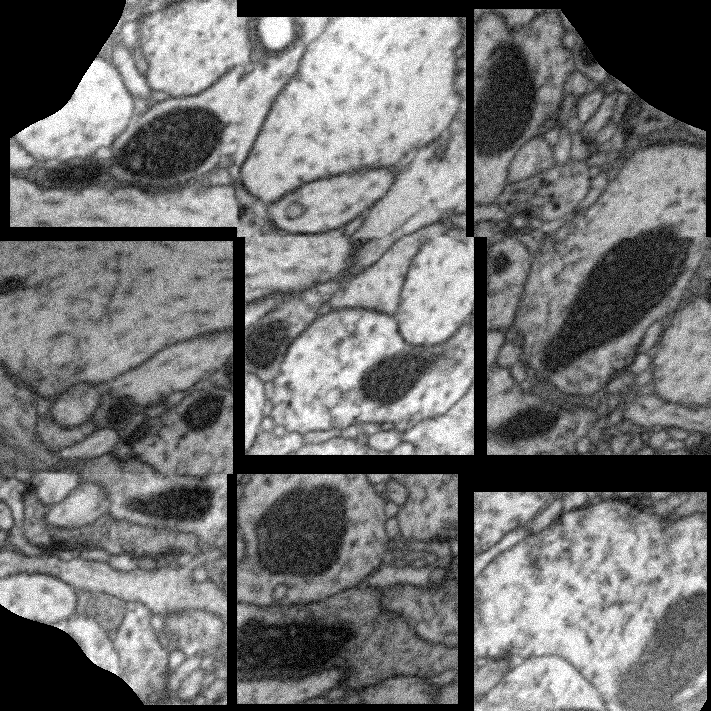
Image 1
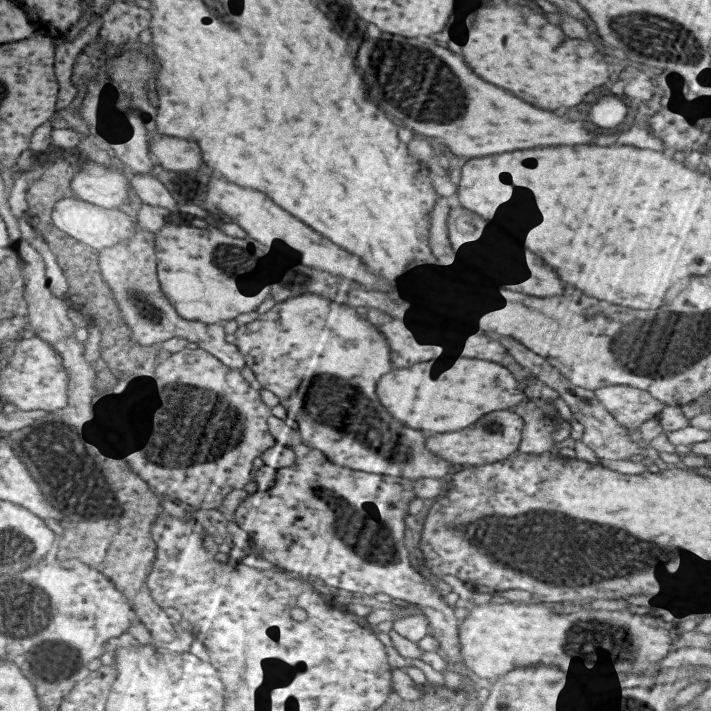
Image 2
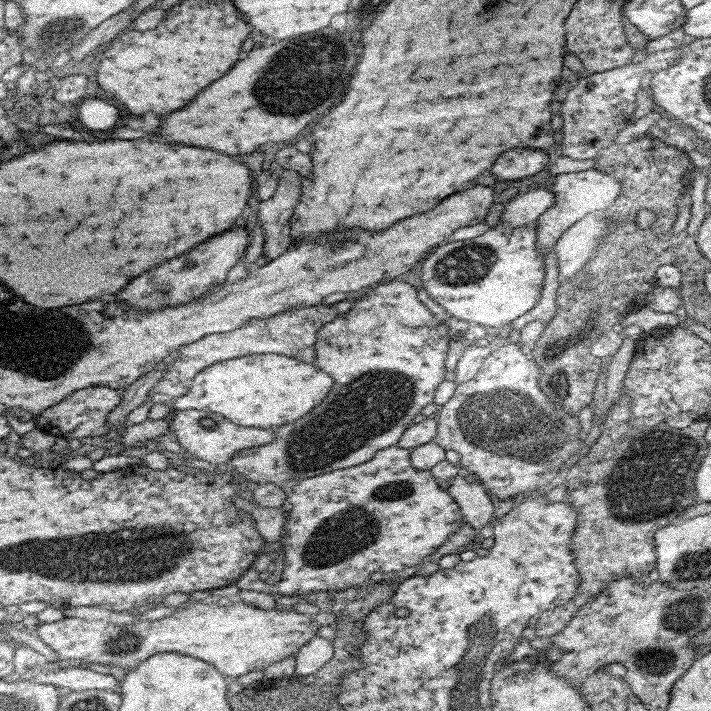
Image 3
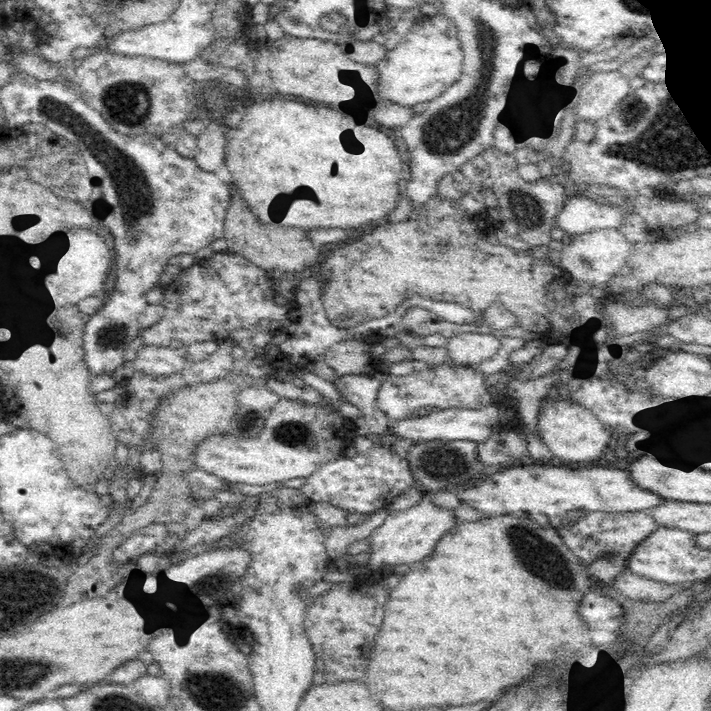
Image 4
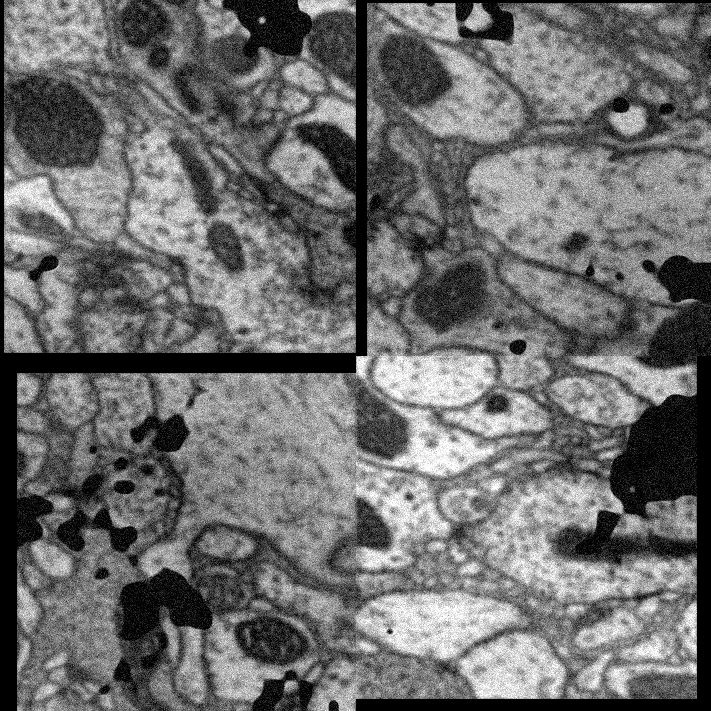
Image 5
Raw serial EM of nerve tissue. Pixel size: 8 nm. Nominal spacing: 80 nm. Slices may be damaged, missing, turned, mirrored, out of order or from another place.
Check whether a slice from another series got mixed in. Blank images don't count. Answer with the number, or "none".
4

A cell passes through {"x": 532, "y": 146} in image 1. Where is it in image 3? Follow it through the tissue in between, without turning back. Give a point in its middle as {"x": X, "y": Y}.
{"x": 84, "y": 414}

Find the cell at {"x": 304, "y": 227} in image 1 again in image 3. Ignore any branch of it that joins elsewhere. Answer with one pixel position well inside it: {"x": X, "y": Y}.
{"x": 184, "y": 279}

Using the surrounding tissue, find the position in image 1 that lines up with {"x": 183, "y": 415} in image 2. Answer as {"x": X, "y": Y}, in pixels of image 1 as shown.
{"x": 295, "y": 525}

